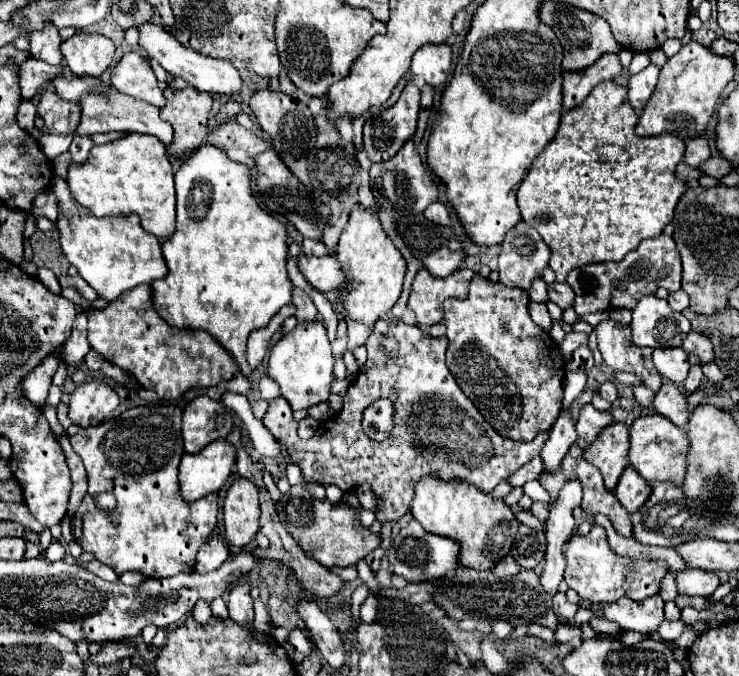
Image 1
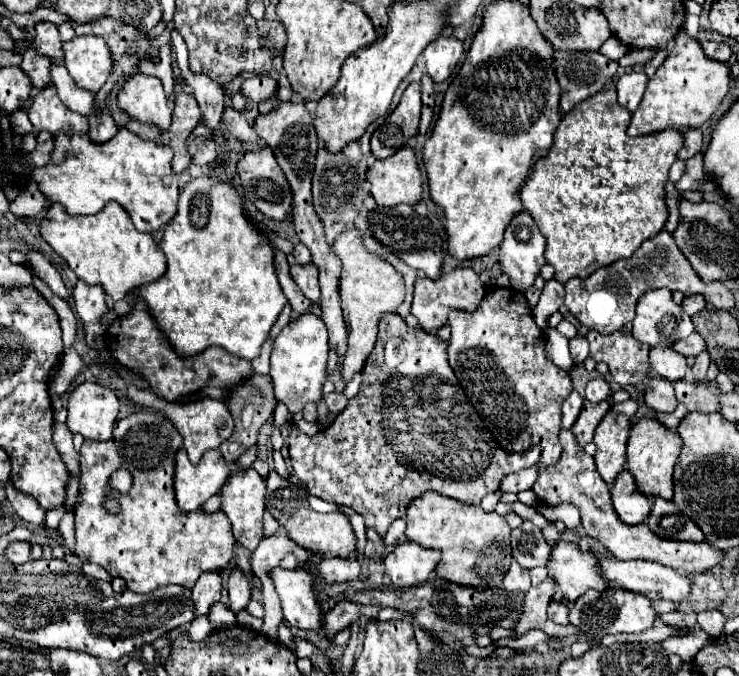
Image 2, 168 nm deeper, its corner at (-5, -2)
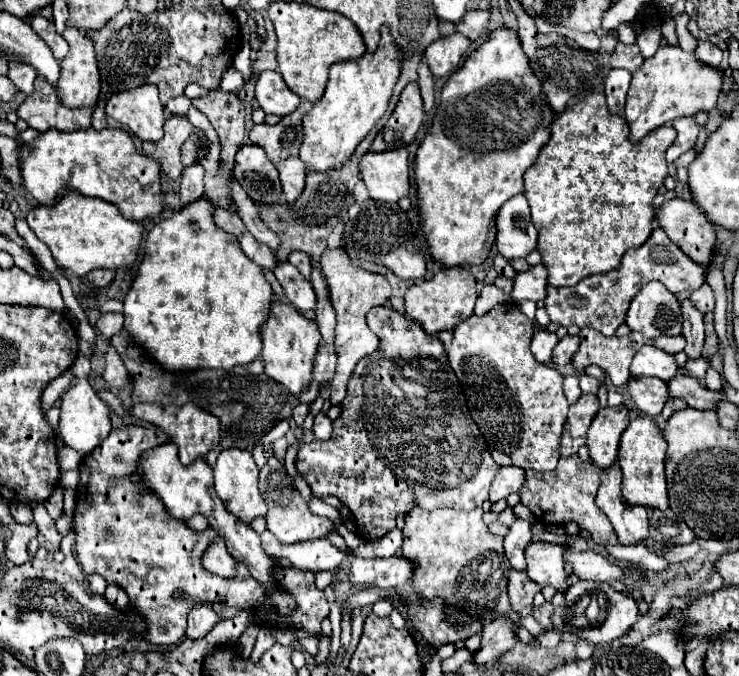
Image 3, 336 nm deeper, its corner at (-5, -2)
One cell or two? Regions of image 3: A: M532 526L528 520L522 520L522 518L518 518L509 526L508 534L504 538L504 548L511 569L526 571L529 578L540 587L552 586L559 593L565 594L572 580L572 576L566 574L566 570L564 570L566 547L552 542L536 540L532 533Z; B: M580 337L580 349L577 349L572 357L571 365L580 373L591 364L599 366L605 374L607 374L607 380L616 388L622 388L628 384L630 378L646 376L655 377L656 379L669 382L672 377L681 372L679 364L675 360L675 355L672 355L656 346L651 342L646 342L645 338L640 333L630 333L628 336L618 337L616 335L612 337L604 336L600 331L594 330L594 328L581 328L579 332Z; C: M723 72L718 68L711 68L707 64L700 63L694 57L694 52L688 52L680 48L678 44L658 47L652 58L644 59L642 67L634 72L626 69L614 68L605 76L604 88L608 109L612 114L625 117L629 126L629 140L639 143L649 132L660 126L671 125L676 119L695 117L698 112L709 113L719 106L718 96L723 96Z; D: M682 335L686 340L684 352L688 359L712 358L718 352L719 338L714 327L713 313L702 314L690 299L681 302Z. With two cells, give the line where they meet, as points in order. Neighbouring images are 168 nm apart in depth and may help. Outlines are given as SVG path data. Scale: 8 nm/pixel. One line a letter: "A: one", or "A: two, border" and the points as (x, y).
A: two, border (535, 539), (524, 549), (525, 570)
B: two, border (646, 342), (631, 359), (629, 370), (633, 376)
C: two, border (632, 73), (624, 101), (624, 116)
D: two, border (703, 315), (704, 336), (703, 357)

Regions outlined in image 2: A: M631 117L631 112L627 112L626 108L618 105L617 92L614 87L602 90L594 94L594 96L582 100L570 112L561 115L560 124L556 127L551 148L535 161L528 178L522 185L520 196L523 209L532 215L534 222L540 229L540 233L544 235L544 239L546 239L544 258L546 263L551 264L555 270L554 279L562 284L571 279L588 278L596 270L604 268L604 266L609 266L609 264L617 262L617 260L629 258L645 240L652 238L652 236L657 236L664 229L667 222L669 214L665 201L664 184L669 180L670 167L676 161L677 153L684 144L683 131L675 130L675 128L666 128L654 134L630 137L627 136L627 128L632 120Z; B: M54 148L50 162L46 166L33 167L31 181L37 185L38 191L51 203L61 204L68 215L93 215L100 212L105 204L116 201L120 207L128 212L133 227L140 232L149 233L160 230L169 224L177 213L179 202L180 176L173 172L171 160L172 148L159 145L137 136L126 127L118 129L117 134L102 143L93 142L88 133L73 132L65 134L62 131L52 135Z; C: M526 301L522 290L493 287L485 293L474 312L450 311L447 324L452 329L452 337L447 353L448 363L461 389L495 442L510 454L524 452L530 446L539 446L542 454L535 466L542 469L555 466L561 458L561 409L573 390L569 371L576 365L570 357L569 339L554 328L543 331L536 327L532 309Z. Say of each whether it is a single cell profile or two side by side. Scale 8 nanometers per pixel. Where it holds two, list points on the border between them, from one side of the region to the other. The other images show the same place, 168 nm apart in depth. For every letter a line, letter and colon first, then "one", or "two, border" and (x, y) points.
A: one
B: one
C: two, border (545, 331), (543, 345), (545, 355), (558, 367), (568, 371)

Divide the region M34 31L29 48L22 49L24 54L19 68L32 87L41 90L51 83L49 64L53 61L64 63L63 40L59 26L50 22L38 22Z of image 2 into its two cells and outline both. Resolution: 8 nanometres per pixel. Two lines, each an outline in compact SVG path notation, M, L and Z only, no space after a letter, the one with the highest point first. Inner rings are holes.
M38 22L34 27L34 39L30 45L38 54L51 58L52 61L64 63L63 40L59 26L50 22Z
M29 44L29 48L22 49L22 64L19 65L19 68L24 72L25 77L29 79L29 83L32 84L32 87L45 88L51 79L49 76L49 64L53 61L47 56L38 54L36 50Z

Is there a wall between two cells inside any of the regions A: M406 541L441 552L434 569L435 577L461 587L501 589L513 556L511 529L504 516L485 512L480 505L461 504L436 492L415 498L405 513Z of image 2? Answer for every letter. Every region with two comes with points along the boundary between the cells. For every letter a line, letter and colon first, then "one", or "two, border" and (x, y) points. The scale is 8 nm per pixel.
A: one

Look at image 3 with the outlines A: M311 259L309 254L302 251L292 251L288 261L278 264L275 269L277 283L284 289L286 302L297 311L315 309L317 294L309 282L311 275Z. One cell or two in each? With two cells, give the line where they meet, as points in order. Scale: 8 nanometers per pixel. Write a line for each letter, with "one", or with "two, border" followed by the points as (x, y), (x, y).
A: two, border (286, 261), (289, 261), (308, 279)

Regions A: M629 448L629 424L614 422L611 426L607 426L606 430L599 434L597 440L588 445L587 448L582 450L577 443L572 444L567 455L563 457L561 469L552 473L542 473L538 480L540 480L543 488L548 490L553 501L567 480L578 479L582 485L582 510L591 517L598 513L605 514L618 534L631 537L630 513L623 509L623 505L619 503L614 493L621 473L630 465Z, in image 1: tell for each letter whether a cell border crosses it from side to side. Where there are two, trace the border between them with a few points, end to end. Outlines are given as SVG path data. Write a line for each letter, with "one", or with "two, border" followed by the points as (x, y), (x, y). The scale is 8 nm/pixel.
A: two, border (582, 450), (582, 455), (600, 472), (604, 486), (613, 492)

